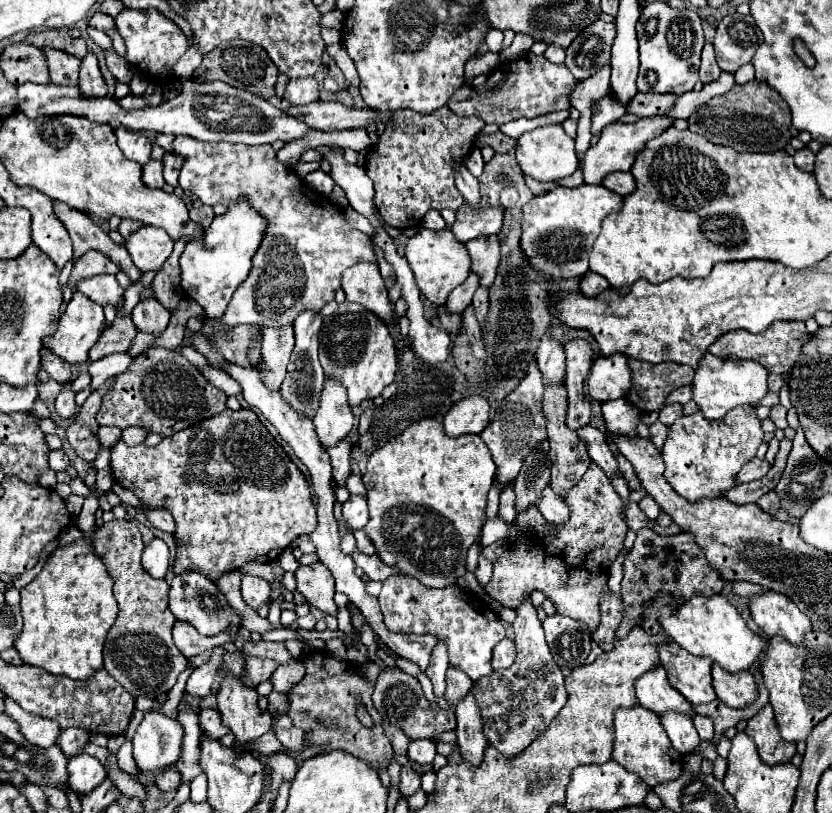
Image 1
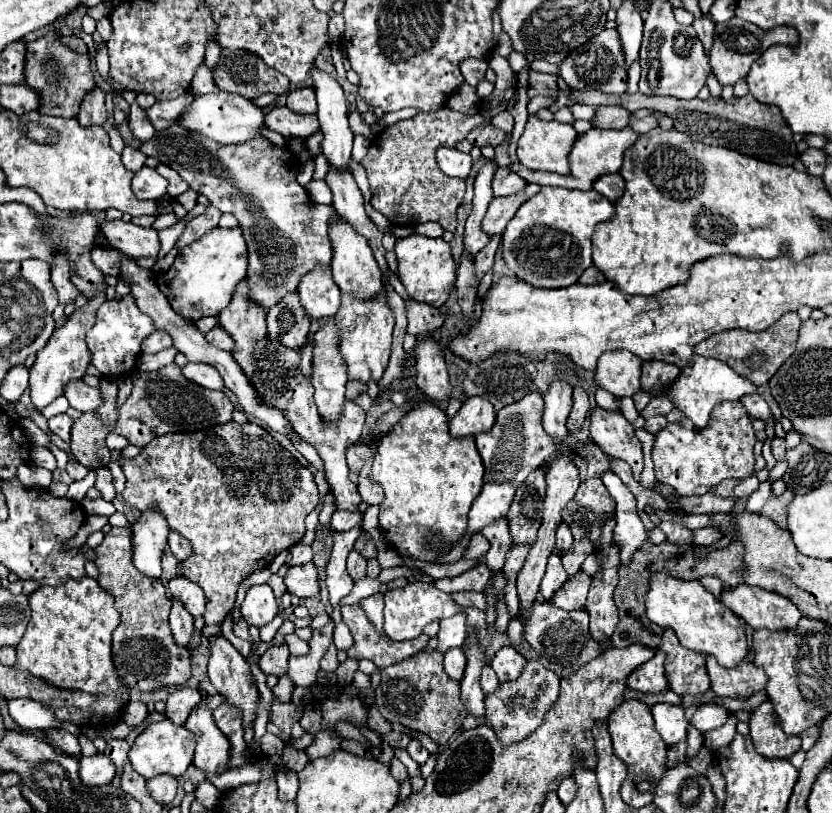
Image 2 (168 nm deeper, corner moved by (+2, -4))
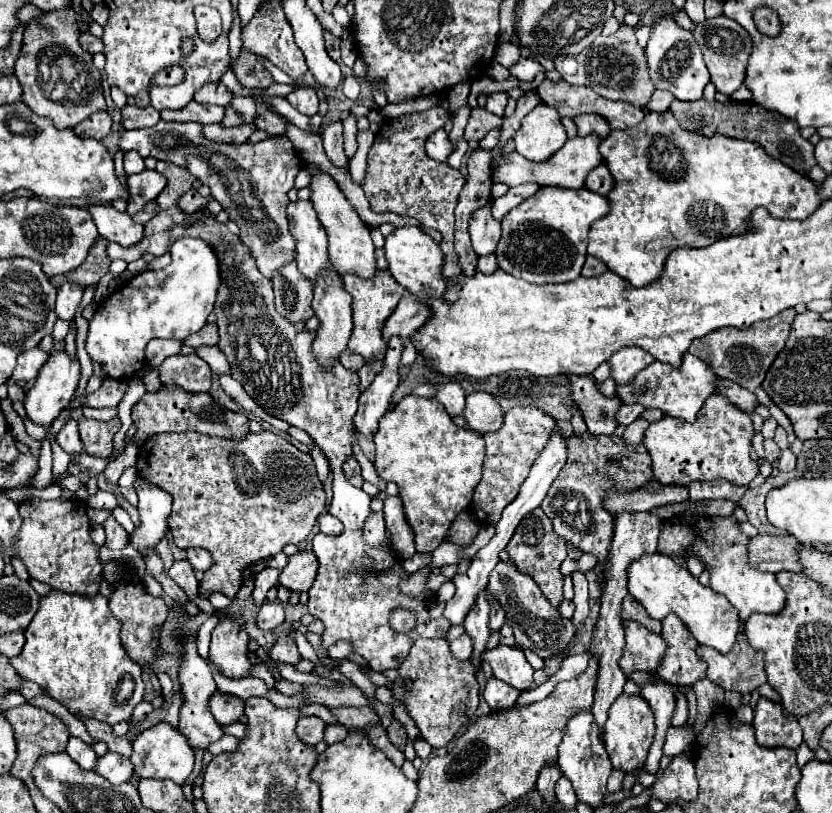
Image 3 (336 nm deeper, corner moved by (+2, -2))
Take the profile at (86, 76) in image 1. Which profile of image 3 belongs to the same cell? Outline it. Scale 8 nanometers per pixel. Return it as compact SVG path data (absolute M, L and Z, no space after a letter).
M100 110L100 112L94 112L90 114L84 122L80 122L74 132L82 138L96 138L96 140L102 140L108 132L110 132L110 126L112 126L112 118L106 110Z

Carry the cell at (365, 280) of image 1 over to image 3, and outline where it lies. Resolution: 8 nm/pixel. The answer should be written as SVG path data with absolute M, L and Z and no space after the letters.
M308 166L308 170L314 174L312 184L310 184L310 188L312 188L310 200L328 234L328 252L330 252L330 262L332 262L334 270L340 276L356 274L358 278L372 278L376 272L376 256L374 256L376 246L370 238L370 230L364 226L364 222L356 214L354 206L346 200L346 196L342 194L342 190L338 188L338 184L334 182L334 178L330 174L324 174L324 172L316 170L314 166Z

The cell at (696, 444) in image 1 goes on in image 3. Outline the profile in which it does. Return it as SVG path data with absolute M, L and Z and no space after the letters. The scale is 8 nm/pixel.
M714 394L704 402L694 424L672 416L664 416L662 420L654 422L644 434L644 446L652 456L652 470L660 484L688 486L696 480L722 478L736 486L748 486L758 474L758 462L754 462L750 456L752 438L754 426L750 416L726 396Z

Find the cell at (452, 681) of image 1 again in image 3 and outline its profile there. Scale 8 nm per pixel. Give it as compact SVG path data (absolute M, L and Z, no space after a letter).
M462 634L460 638L450 642L450 650L452 650L452 656L456 660L468 660L470 658L470 650L472 650L472 642L470 642L470 638L466 634Z

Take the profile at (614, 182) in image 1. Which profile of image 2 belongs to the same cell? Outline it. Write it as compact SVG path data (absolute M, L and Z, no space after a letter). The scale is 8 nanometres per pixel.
M606 174L594 182L594 190L610 202L616 202L624 194L624 180L620 174Z

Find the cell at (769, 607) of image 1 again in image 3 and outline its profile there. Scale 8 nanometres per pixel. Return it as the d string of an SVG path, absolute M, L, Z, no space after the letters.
M684 514L662 524L658 552L678 554L682 558L698 556L706 566L712 564L710 588L718 594L724 594L740 612L742 620L748 620L748 616L754 612L778 614L786 606L786 594L778 586L774 574L762 574L760 570L750 570L750 566L746 566L746 542L748 536L740 532L734 516L708 518L700 514Z

